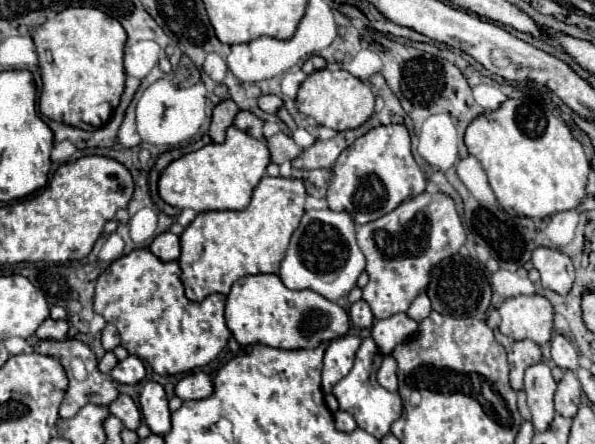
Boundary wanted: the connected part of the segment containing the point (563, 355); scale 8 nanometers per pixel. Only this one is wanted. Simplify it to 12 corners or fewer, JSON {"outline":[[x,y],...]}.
{"outline":[[565,336],[551,340],[551,358],[563,370],[579,366]]}

